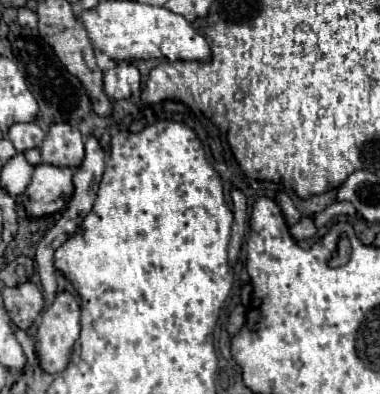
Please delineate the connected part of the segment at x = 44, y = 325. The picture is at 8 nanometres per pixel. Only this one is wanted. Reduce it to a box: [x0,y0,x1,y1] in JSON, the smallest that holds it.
[37,292,79,374]

